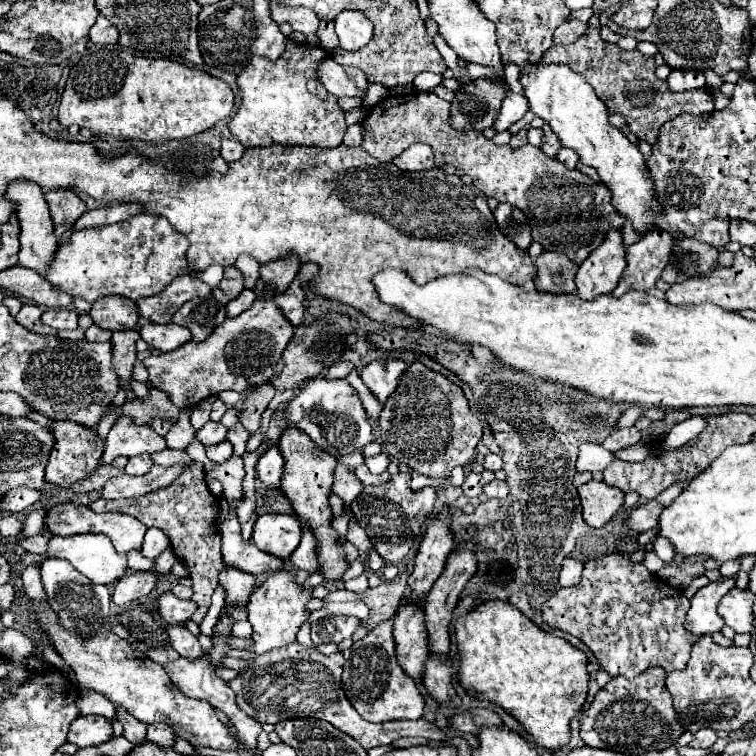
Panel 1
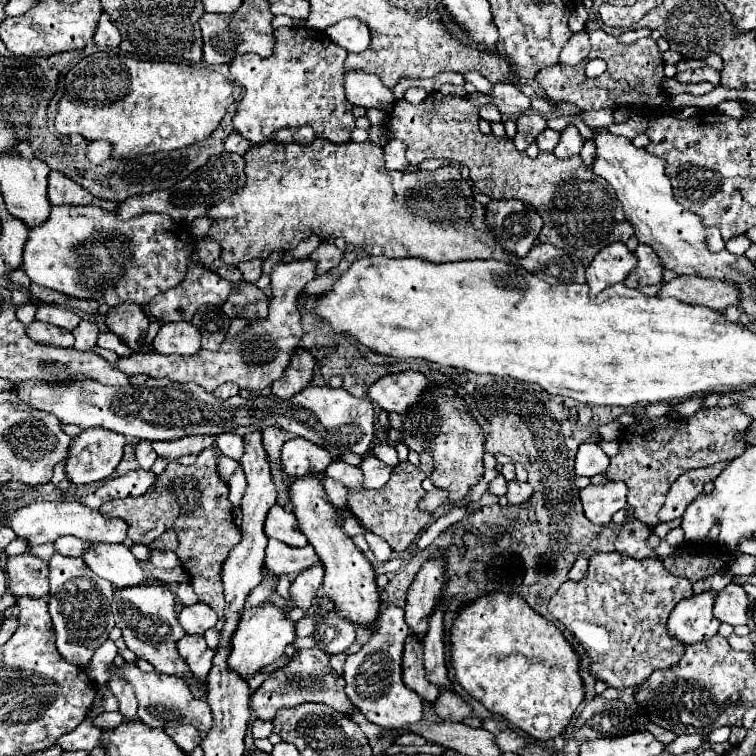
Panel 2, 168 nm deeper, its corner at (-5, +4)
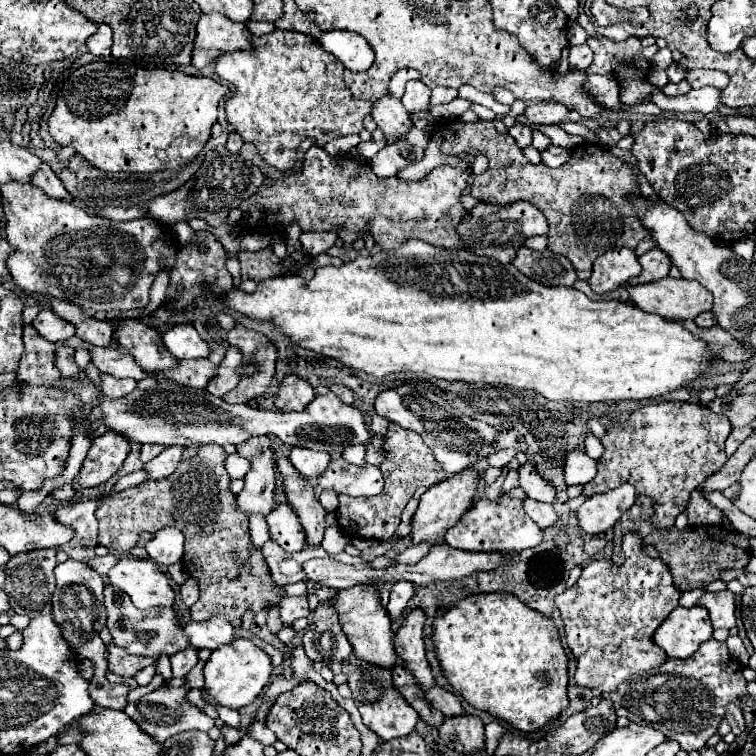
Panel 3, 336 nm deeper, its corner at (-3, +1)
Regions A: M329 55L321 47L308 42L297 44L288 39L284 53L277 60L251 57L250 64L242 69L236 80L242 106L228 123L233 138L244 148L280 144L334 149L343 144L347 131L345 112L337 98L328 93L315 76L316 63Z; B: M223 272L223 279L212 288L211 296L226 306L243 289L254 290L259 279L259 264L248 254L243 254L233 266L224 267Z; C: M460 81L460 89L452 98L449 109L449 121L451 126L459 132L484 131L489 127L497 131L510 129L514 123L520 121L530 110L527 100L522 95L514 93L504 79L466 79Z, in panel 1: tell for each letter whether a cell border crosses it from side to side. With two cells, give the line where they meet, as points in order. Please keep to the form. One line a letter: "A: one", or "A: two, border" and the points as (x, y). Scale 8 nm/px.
A: one
B: two, border (233, 265), (242, 275), (242, 284), (245, 288)
C: two, border (497, 81), (503, 91), (503, 97), (493, 126)

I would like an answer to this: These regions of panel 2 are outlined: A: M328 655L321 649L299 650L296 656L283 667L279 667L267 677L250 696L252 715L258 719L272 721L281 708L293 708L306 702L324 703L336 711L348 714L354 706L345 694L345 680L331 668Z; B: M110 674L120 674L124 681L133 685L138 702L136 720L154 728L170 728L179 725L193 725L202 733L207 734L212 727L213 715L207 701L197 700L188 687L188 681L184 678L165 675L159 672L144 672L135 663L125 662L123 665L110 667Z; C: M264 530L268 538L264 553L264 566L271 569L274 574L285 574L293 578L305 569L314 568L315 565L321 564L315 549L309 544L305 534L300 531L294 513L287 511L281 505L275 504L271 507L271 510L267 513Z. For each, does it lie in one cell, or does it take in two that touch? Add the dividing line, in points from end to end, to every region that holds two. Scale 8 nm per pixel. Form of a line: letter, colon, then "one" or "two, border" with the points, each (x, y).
A: one
B: one
C: two, border (268, 538), (275, 538), (295, 547), (302, 547), (308, 544)

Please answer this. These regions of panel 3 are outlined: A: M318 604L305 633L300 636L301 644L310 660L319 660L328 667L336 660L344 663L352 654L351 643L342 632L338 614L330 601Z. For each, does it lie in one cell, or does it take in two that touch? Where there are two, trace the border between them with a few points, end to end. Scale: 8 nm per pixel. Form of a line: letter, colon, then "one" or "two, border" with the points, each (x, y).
A: one

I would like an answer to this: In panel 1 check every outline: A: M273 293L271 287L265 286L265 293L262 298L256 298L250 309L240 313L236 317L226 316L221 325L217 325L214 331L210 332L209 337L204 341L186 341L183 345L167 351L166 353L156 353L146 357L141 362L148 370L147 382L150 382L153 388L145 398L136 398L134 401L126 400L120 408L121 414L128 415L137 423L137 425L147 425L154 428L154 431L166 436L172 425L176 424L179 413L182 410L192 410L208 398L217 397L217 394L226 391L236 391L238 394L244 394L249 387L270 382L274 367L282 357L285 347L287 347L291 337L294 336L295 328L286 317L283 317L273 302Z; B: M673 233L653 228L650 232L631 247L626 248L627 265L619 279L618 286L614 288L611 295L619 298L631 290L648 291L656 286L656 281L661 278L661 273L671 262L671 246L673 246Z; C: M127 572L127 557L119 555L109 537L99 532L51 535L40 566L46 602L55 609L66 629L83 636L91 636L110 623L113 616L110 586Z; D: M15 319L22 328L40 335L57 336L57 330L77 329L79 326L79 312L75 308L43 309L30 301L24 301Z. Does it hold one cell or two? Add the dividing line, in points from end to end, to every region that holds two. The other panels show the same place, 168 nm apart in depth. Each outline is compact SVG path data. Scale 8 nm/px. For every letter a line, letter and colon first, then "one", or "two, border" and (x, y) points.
A: two, border (153, 388), (156, 387), (161, 390), (172, 404), (182, 409)
B: one
C: two, border (44, 557), (65, 559), (94, 582), (109, 586)
D: two, border (44, 309), (40, 319), (45, 324), (57, 329)

